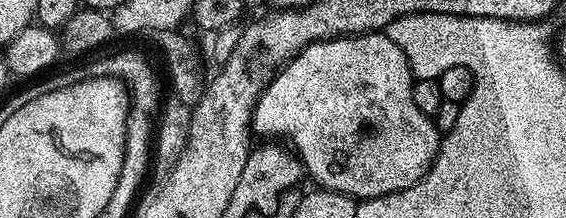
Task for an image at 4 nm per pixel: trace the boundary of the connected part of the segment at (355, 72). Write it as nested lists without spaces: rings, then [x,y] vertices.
[[[382,31],[357,36],[336,36],[334,40],[322,40],[308,44],[292,60],[288,60],[285,66],[280,67],[267,87],[263,89],[263,93],[259,95],[253,117],[254,131],[256,128],[263,136],[288,136],[295,143],[296,150],[294,149],[294,151],[301,161],[306,175],[308,177],[311,175],[316,180],[314,183],[318,187],[327,188],[330,192],[340,192],[362,202],[405,190],[427,175],[427,171],[431,169],[436,156],[439,155],[439,145],[441,143],[441,134],[435,128],[434,119],[421,114],[421,110],[417,110],[417,105],[413,103],[413,94],[411,93],[413,75],[411,76],[411,68],[407,64],[410,64],[409,57],[405,55],[403,49],[397,47]]]

